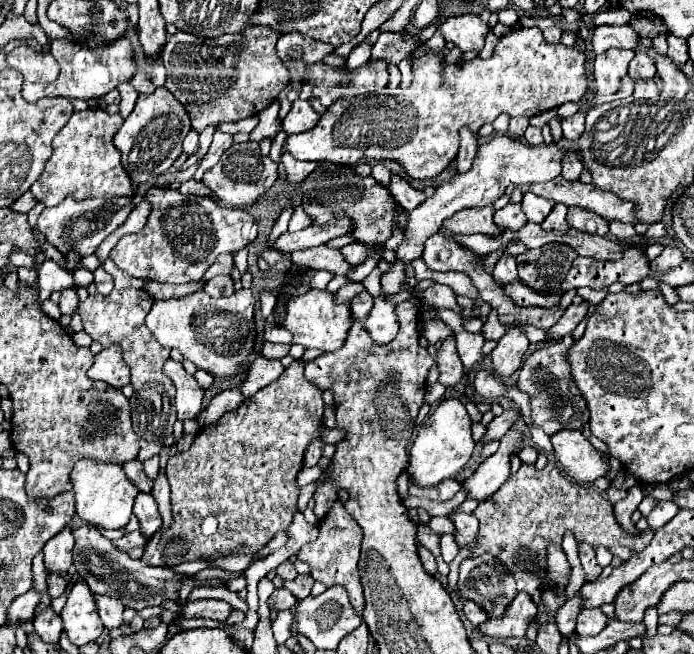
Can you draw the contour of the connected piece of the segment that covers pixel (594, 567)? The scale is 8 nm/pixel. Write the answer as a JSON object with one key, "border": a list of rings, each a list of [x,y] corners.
{"border":[[[580,544],[578,550],[580,550],[582,568],[584,568],[584,572],[586,572],[586,580],[588,580],[588,582],[594,582],[594,580],[600,576],[600,572],[602,572],[602,566],[598,566],[598,562],[596,562],[594,548],[590,548],[590,544]]]}

